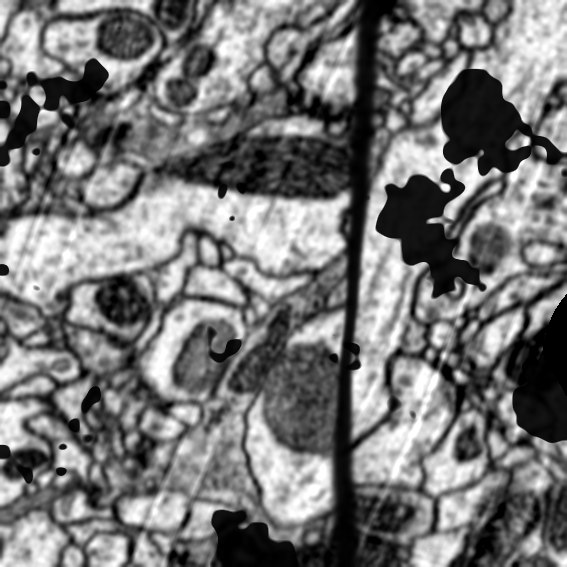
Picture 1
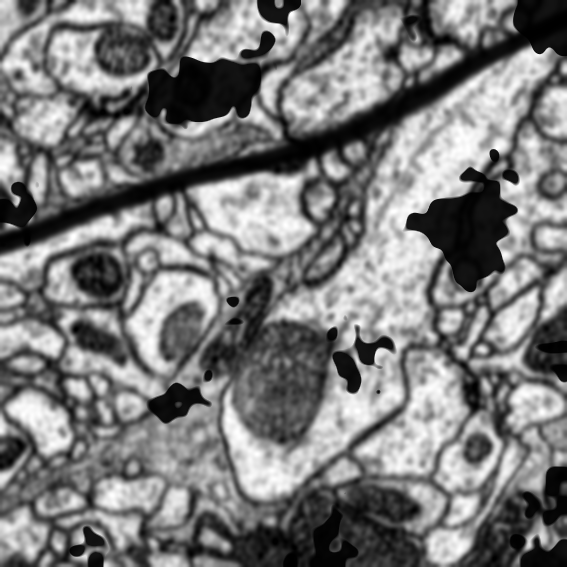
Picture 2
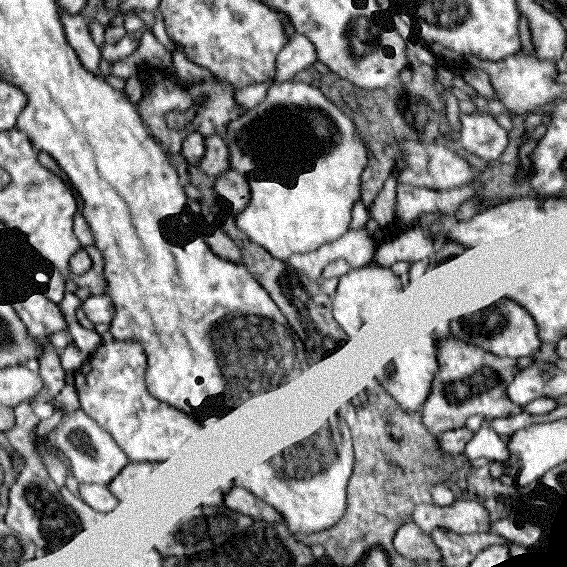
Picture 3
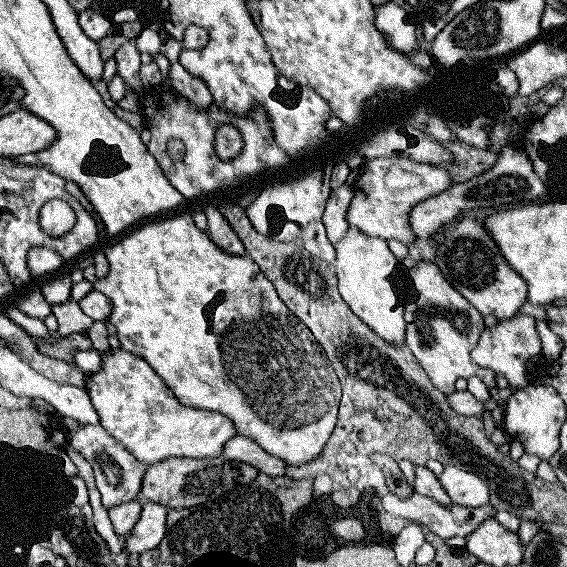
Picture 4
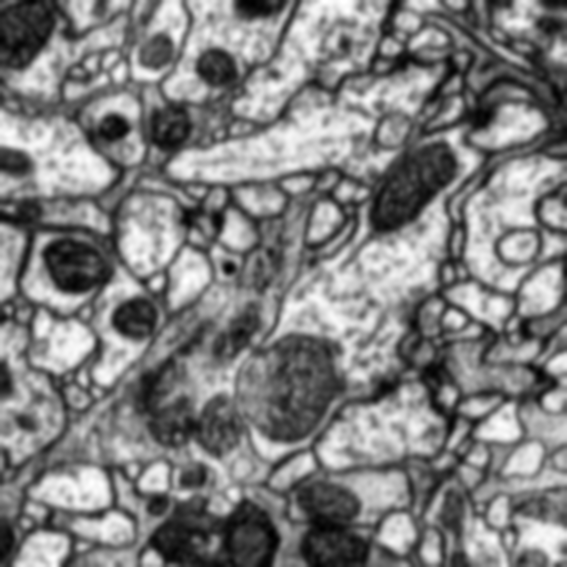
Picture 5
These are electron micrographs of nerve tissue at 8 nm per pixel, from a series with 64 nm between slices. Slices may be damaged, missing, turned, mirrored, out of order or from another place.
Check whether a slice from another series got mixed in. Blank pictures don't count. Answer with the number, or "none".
none

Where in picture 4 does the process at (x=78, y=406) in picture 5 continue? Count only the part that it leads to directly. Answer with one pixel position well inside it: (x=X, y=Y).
(x=464, y=404)

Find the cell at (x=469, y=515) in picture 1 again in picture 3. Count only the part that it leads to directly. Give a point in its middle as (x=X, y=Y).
(x=95, y=496)

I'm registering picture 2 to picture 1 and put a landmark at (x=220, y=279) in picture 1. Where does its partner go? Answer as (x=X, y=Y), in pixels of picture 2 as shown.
(x=196, y=258)

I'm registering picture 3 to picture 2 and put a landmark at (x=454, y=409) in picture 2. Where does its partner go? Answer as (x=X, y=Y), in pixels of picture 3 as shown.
(x=97, y=397)

